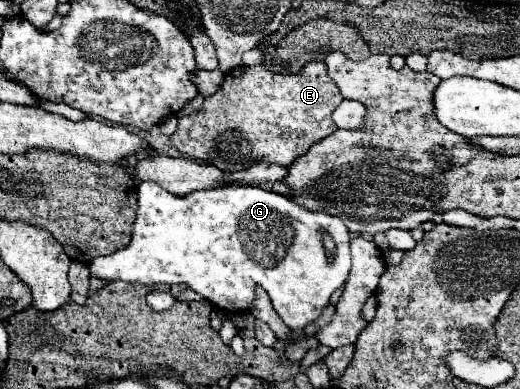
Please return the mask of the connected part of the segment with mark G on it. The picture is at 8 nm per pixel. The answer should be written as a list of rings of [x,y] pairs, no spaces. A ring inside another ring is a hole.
[[[143,181],[137,187],[137,219],[131,243],[107,257],[89,263],[91,277],[103,281],[137,281],[141,285],[189,285],[195,293],[227,313],[247,313],[253,309],[255,287],[263,287],[277,315],[293,331],[317,321],[329,297],[349,275],[349,231],[341,219],[323,211],[307,211],[289,197],[253,185],[233,185],[209,191],[195,191],[185,197],[165,191],[161,185]]]

